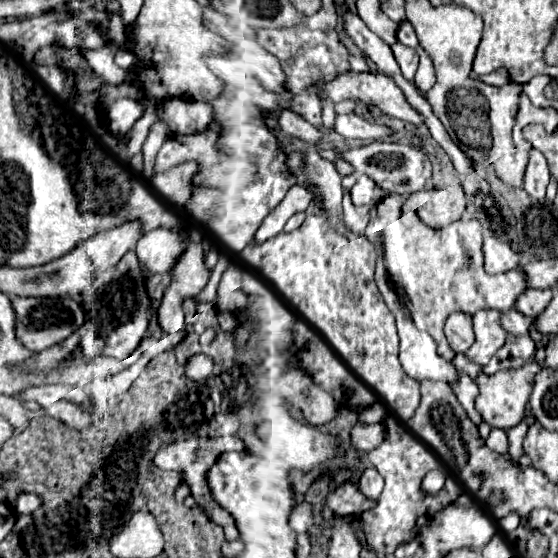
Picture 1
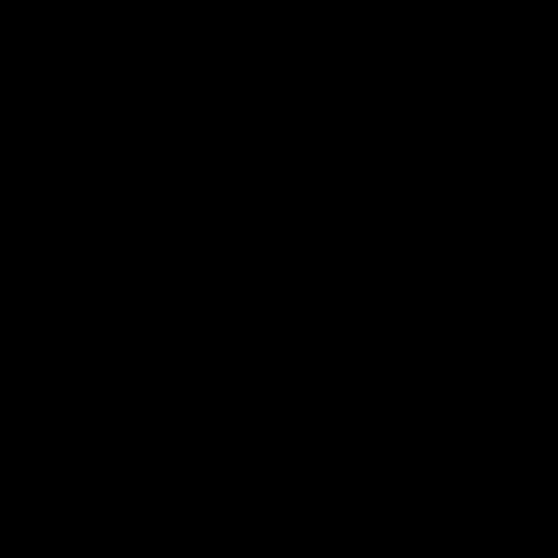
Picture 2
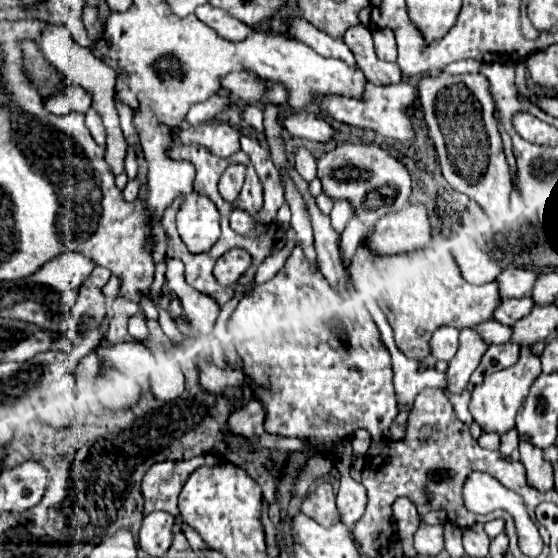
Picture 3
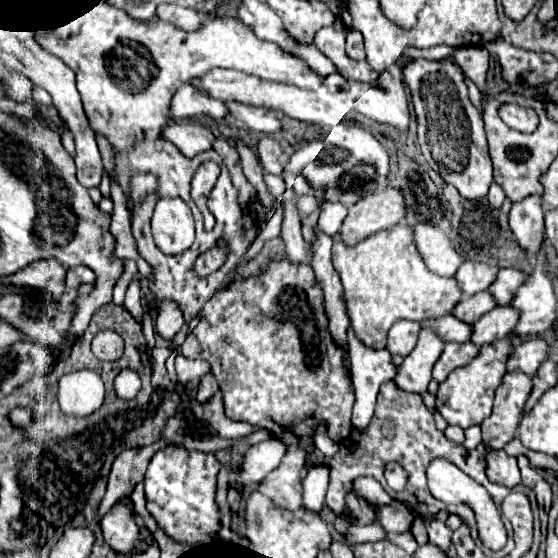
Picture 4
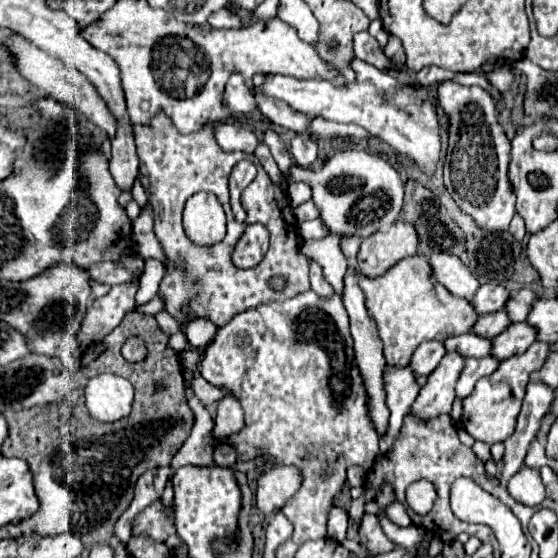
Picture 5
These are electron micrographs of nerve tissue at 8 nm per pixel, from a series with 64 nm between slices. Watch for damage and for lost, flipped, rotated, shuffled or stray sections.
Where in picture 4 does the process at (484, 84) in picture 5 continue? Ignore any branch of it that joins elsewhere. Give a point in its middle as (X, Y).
(474, 92)

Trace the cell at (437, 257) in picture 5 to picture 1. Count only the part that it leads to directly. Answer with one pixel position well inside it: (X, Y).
(499, 257)

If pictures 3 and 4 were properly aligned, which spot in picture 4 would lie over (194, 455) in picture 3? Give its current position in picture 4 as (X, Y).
(160, 440)

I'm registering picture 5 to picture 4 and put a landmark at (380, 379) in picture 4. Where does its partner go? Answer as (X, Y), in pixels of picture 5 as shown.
(410, 399)

